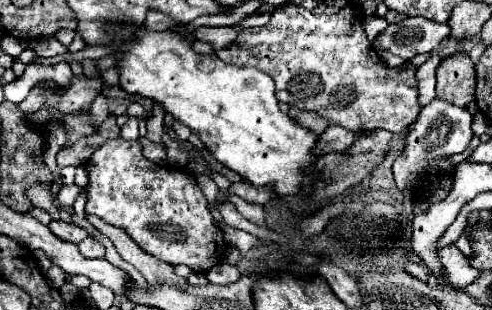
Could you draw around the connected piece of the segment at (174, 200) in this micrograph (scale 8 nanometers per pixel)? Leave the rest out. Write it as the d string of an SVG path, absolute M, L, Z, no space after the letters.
M123 138L107 140L99 146L85 170L89 178L85 212L123 228L147 254L173 266L187 264L195 272L207 272L223 260L223 232L217 228L207 200L191 174L147 160L137 140L127 142Z

